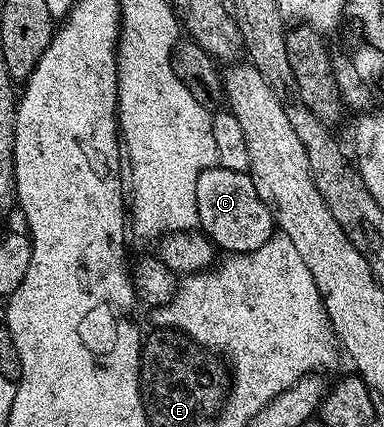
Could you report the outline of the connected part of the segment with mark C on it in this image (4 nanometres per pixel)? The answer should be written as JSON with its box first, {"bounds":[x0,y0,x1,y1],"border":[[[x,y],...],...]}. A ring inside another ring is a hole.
{"bounds":[196,165,276,253],"border":[[[221,165],[207,167],[196,181],[196,205],[201,230],[215,246],[226,243],[230,253],[254,251],[275,234],[276,220],[271,208],[256,193],[249,174]]]}

